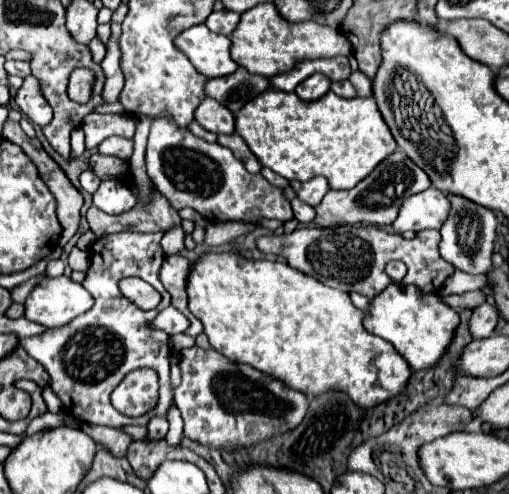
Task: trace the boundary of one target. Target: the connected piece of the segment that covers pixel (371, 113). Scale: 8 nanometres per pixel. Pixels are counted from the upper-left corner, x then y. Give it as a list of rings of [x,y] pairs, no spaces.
[[[268,89],[238,111],[236,133],[246,141],[246,145],[258,157],[258,161],[264,167],[270,167],[274,173],[290,181],[292,179],[308,181],[312,177],[322,175],[328,179],[328,185],[334,191],[352,189],[356,183],[368,177],[382,159],[386,159],[396,151],[396,141],[392,139],[392,133],[388,131],[388,125],[384,123],[384,119],[380,119],[380,111],[372,97],[344,99],[332,91],[328,91],[318,101],[302,101],[294,93]]]

